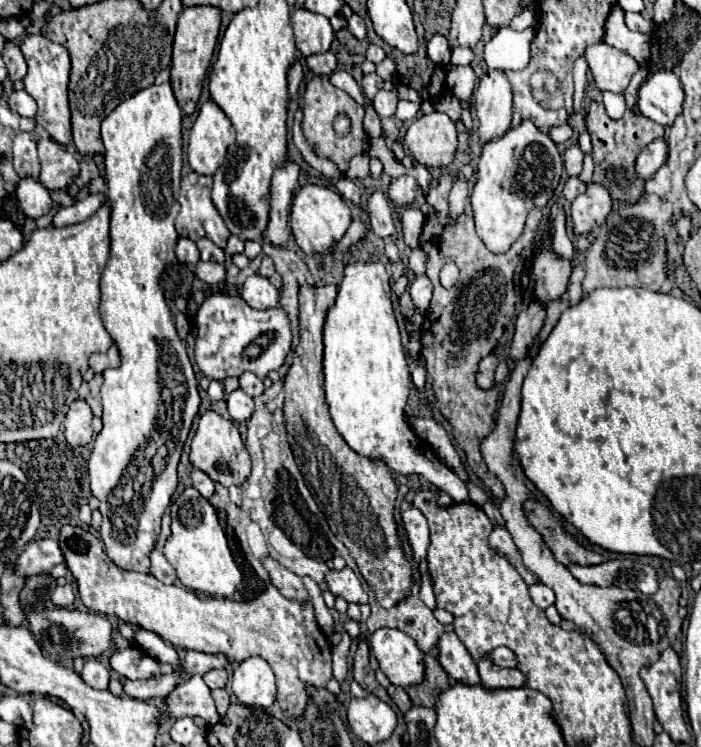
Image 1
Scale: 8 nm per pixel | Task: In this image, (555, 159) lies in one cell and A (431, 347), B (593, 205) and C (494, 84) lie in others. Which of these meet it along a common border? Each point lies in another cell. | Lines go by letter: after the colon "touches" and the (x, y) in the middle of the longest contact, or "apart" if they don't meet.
A: touches (513, 242)
B: apart
C: touches (498, 137)

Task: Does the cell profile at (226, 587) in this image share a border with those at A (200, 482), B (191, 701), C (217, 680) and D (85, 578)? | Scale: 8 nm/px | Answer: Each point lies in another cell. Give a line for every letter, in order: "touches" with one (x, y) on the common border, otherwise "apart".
A: touches (199, 492)
B: apart
C: apart
D: touches (186, 587)

